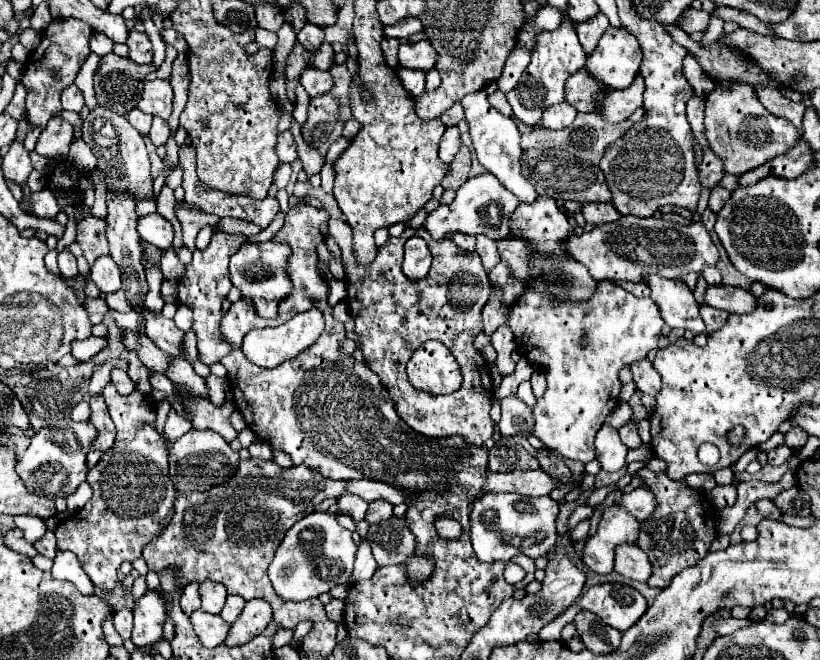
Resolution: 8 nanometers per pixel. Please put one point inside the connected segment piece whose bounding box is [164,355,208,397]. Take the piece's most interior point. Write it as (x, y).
(181, 373)

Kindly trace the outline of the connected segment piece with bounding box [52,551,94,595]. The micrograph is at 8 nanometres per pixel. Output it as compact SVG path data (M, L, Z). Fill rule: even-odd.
M58 551L58 555L54 557L52 575L54 575L54 579L70 581L82 595L92 595L94 593L94 585L92 585L90 577L84 573L84 569L80 567L74 553Z

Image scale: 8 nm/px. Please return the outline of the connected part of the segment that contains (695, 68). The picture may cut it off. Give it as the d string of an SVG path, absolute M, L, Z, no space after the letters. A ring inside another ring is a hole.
M686 55L686 59L684 59L684 75L686 75L688 83L694 87L698 97L706 97L708 91L712 89L712 79L702 71L700 63L692 55Z

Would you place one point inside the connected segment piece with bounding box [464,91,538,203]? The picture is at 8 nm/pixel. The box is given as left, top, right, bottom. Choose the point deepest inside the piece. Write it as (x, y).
(496, 138)

